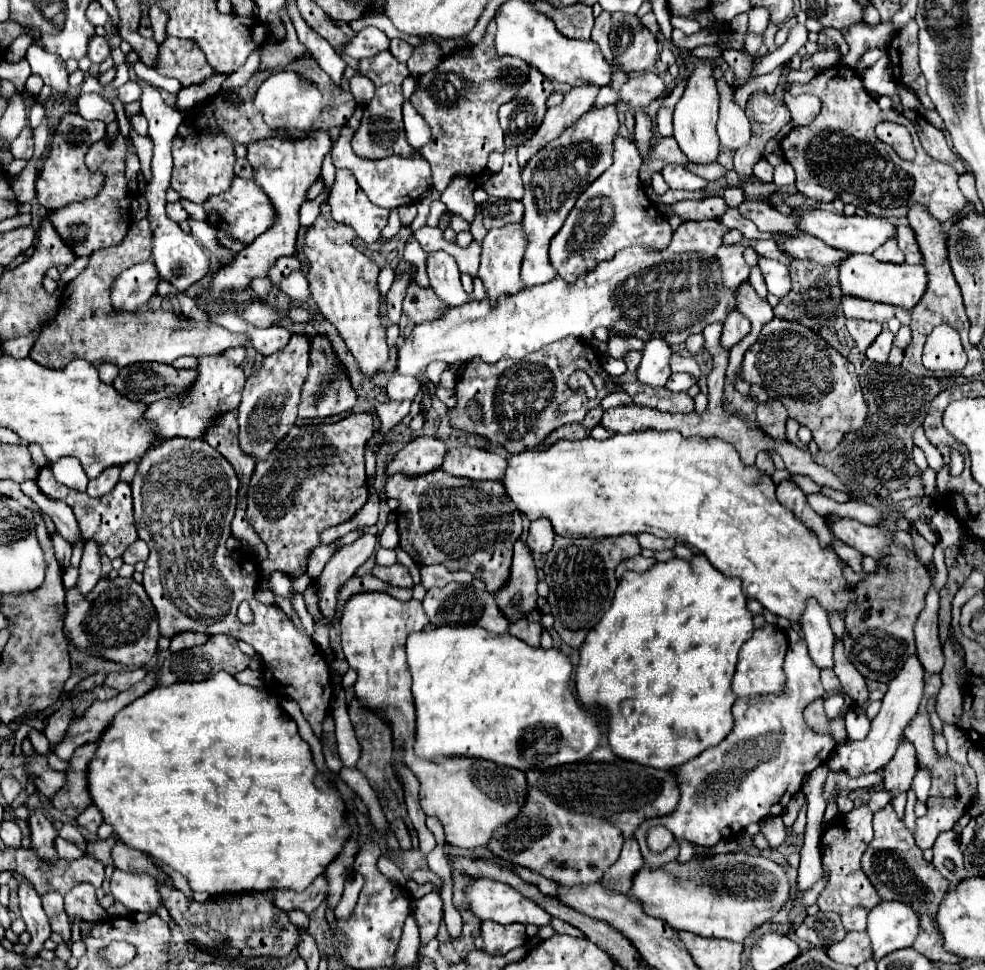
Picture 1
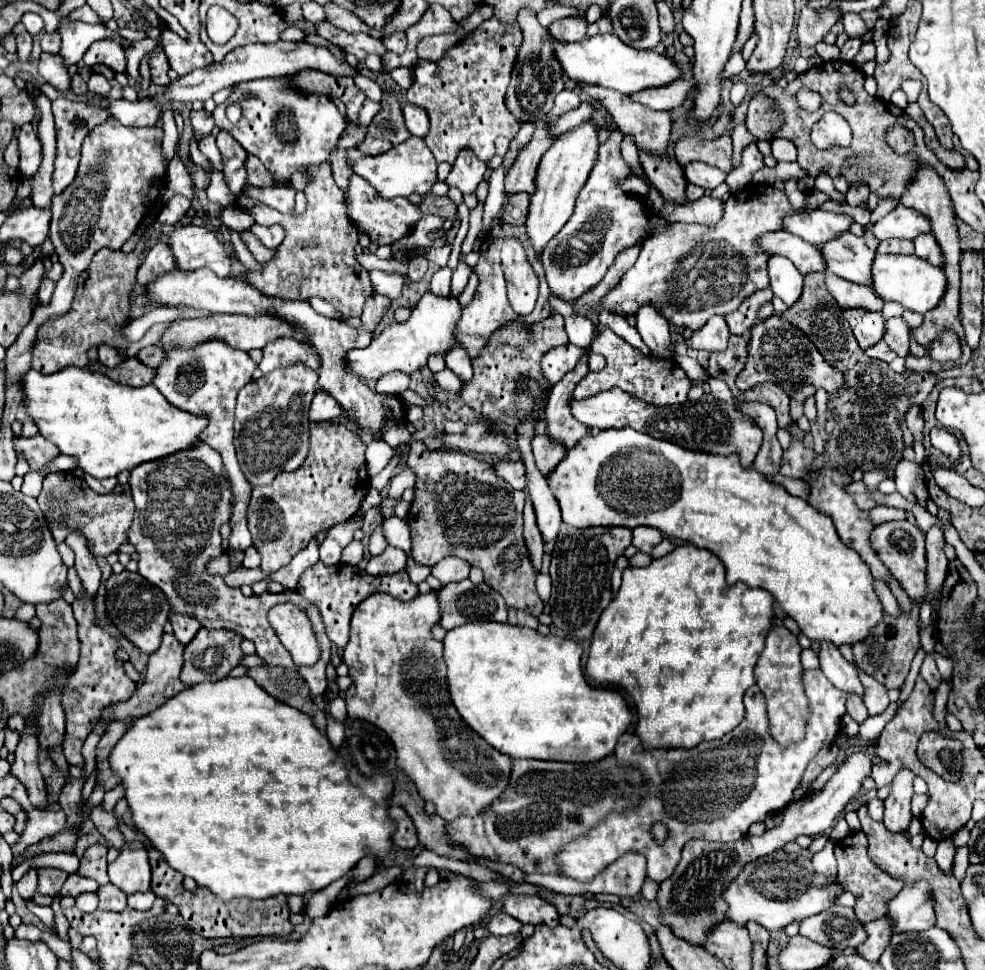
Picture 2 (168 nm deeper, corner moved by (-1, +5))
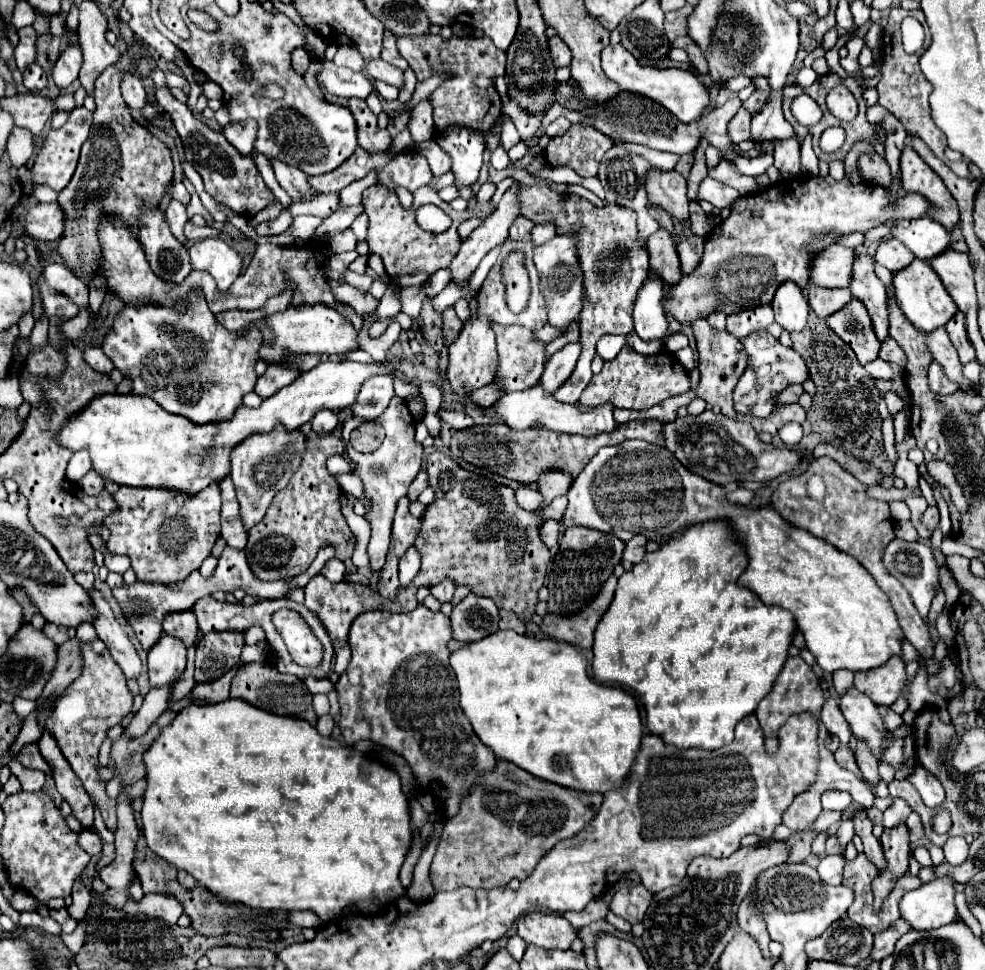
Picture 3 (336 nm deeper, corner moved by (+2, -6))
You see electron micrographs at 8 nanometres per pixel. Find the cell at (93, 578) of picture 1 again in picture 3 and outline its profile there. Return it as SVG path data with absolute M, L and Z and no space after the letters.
M95 640L91 644L81 642L81 652L85 658L83 674L59 696L55 708L51 708L51 714L45 720L45 730L51 732L51 736L57 740L57 746L69 760L73 772L81 778L93 804L101 810L105 824L113 828L117 824L115 800L107 796L107 782L99 778L97 756L103 740L107 738L107 730L119 724L131 712L133 696L127 688L127 682L123 680L123 672L119 672L119 666L115 664L115 660L111 660L111 654L107 652L107 646L101 640Z

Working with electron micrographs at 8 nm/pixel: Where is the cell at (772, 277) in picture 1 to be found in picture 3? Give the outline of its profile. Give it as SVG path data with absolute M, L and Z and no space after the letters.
M785 282L775 292L771 302L775 312L775 322L785 328L787 332L801 332L807 326L809 304L797 284Z

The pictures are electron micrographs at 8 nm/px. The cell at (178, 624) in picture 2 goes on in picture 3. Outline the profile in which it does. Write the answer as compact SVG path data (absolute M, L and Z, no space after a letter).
M191 610L171 612L163 620L163 630L165 630L165 634L179 636L187 646L191 646L197 636L197 618Z

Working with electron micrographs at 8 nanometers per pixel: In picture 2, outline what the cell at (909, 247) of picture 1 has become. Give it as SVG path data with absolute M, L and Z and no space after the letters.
M920 233L914 239L914 245L916 245L916 257L920 257L924 261L930 261L936 267L942 267L944 265L942 253L940 253L938 243L936 243L936 239L934 239L932 233Z

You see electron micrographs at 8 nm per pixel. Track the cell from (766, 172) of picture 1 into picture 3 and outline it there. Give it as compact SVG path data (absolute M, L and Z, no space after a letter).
M619 90L611 98L611 102L589 104L587 108L581 110L581 114L585 116L583 124L589 124L591 128L603 132L611 140L641 144L641 146L647 146L653 150L663 150L663 152L673 152L673 154L691 154L699 146L701 138L707 138L709 144L715 148L733 148L731 140L727 136L727 124L737 114L739 108L741 108L741 100L737 96L733 96L721 108L715 108L707 116L685 124L679 118L675 118L671 112L667 112L667 108L663 108L655 100L641 96L641 94Z

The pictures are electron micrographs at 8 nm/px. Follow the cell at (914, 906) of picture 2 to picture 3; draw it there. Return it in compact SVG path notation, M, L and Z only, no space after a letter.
M935 878L917 890L911 890L901 900L901 918L915 930L929 930L957 920L955 908L955 880Z

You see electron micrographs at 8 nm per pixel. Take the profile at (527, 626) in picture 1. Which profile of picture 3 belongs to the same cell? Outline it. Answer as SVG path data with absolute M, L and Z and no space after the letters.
M499 610L499 630L515 630L517 634L525 634L525 624L515 616L515 612Z

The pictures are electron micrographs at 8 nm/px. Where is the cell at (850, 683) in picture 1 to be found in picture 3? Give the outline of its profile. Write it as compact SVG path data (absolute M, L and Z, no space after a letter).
M879 706L879 712L883 712L883 720L885 720L885 724L887 724L889 730L897 730L899 726L903 726L903 718L899 714L895 714L891 708Z

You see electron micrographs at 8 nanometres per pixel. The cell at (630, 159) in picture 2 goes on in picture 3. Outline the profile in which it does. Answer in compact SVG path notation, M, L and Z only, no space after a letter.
M659 228L655 236L649 236L647 250L651 258L651 268L659 268L659 272L663 272L665 284L675 286L681 280L681 264L679 264L675 244L671 240L671 234Z

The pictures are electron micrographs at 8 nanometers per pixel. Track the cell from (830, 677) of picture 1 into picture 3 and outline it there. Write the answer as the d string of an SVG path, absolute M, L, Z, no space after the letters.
M857 742L857 764L859 764L861 772L863 772L863 778L871 778L873 786L881 782L881 776L877 772L877 766L879 766L877 758L871 756L871 752L869 752L865 742Z

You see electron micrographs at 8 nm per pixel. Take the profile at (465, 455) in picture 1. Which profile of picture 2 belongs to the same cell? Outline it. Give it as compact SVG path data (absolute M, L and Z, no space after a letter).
M498 461L492 465L494 473L502 477L506 483L510 483L514 489L524 489L526 485L526 469L520 461Z

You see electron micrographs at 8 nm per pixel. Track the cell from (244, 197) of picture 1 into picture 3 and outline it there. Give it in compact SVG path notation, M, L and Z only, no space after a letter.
M331 192L331 194L319 194L319 196L315 196L315 200L293 202L291 208L289 208L289 212L293 216L313 214L313 216L319 216L319 218L327 218L337 208L339 208L339 192Z

